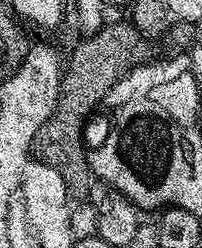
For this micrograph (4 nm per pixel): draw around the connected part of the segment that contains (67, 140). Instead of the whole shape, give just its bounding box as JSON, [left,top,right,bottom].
[31,20,145,202]

